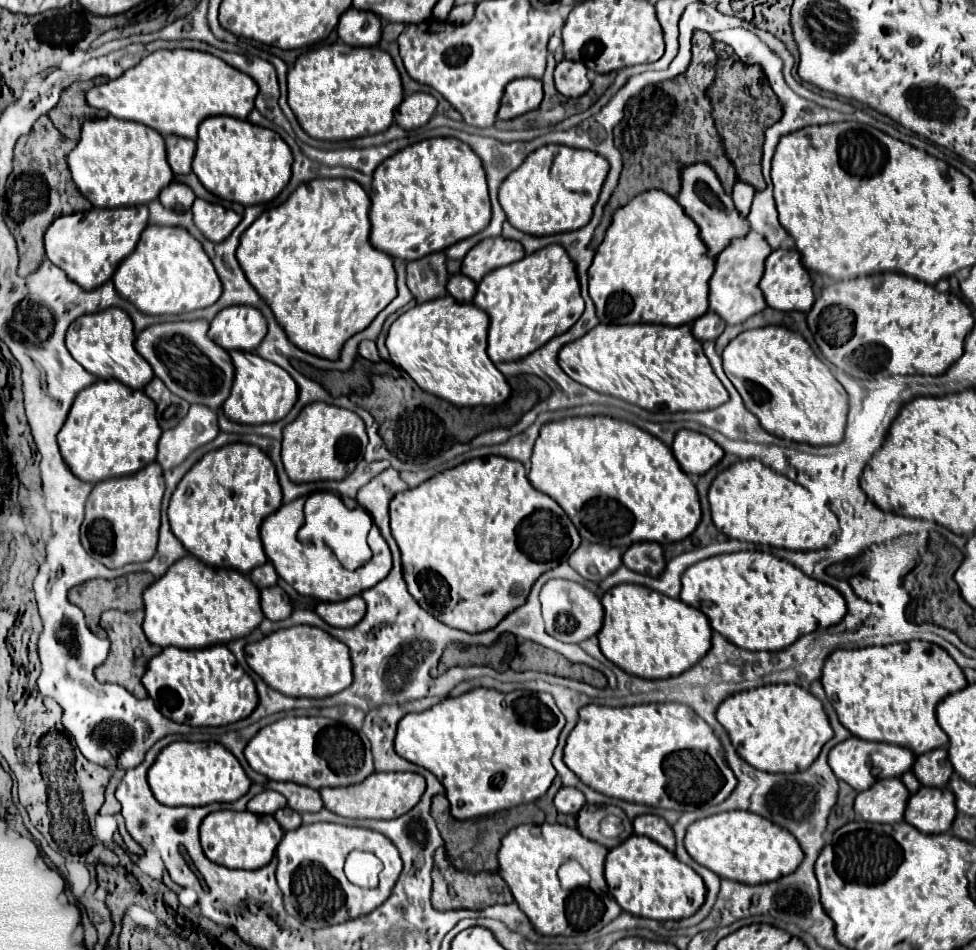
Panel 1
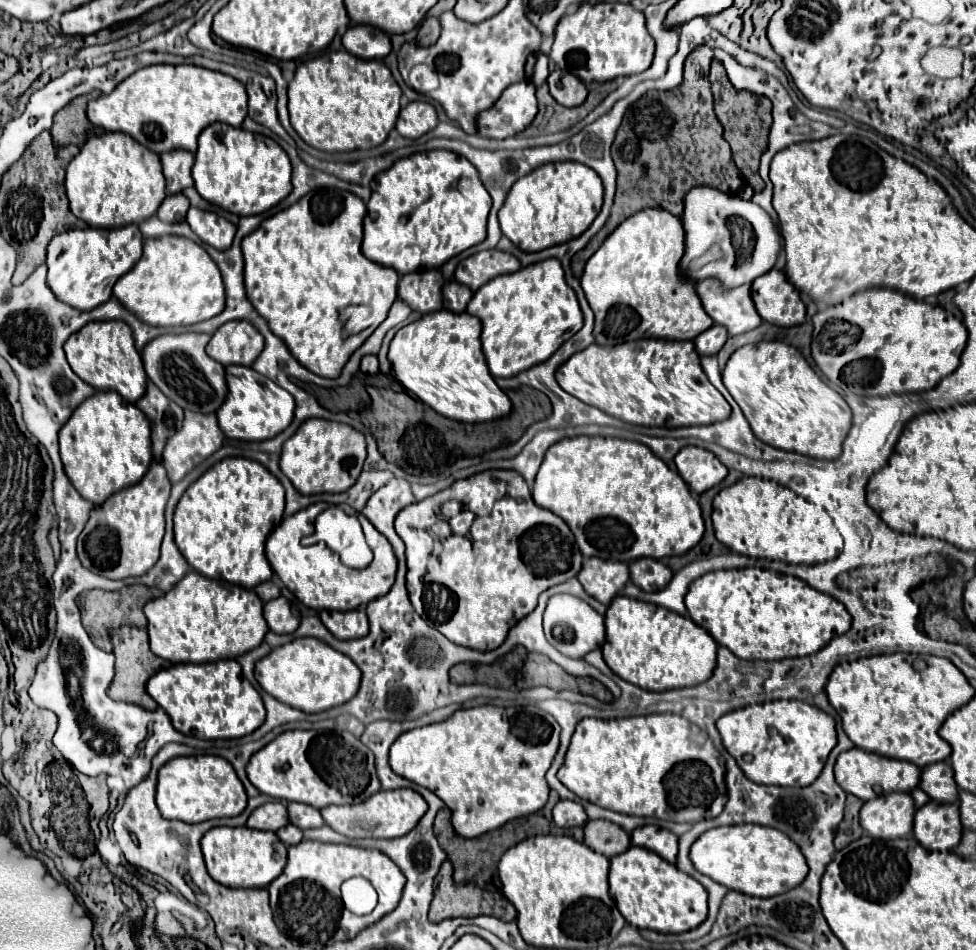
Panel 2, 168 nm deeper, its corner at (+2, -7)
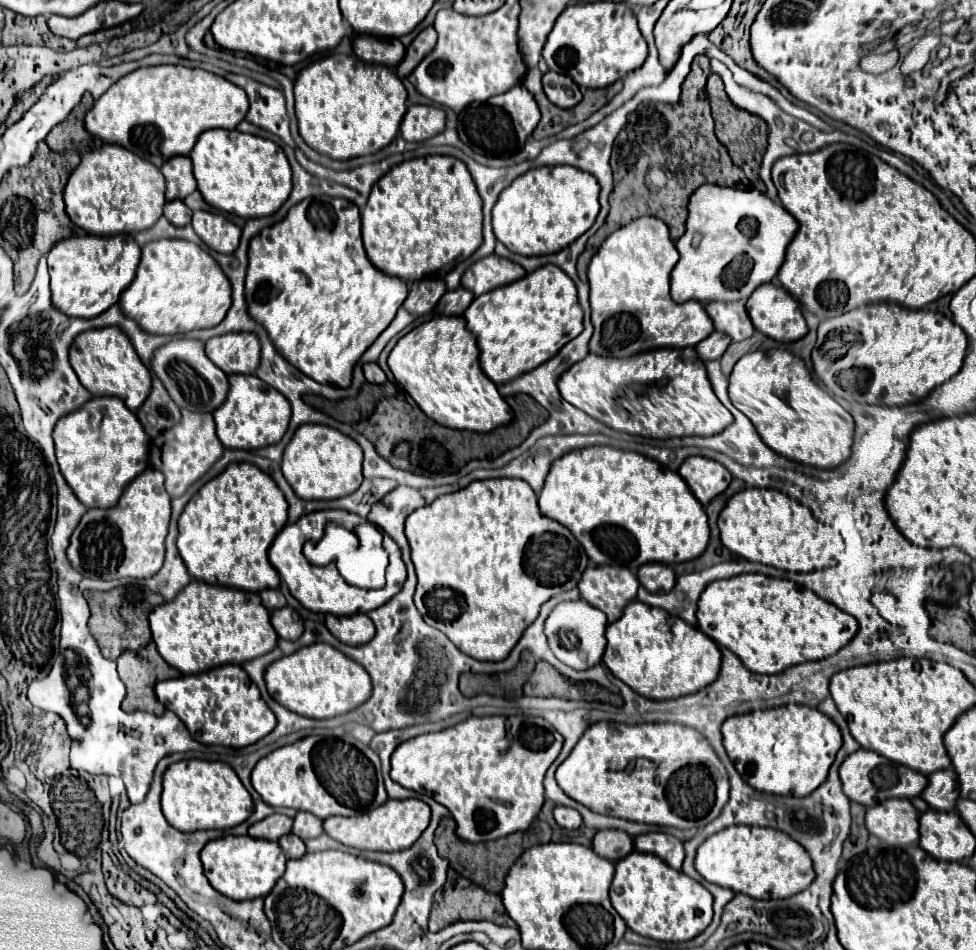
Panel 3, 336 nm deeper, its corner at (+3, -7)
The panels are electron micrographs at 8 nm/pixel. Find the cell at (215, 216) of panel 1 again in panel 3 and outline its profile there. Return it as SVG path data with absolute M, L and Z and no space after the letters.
M207 211L193 213L193 229L203 239L203 243L217 253L233 253L241 237L241 229L237 225Z

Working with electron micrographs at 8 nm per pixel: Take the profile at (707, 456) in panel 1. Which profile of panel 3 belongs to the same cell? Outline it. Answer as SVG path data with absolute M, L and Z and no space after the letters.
M701 455L687 457L679 467L679 475L685 479L693 495L703 505L707 505L721 491L725 491L731 483L731 475L729 471L725 471L725 467L721 467L721 463L705 459Z

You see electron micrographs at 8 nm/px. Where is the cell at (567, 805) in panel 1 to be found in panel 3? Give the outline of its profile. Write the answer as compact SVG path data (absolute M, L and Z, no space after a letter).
M557 805L553 813L555 813L557 825L561 825L563 829L579 829L581 823L583 823L581 815L575 809L569 809L569 807L563 807L563 805Z

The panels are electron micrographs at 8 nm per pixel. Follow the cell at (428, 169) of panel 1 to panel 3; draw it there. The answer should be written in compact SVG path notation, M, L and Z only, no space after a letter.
M427 155L389 169L373 185L361 223L363 245L371 263L403 281L423 279L425 275L443 279L483 241L481 195L465 163L449 155Z

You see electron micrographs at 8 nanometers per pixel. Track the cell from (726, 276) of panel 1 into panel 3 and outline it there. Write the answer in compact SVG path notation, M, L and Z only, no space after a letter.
M705 303L703 307L711 321L715 317L715 329L727 333L733 341L743 341L753 335L755 327L747 315L745 303Z

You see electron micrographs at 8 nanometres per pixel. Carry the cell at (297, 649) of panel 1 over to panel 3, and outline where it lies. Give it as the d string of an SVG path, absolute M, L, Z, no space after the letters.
M327 643L301 647L299 651L273 661L265 669L265 685L277 703L311 719L327 719L349 713L371 695L371 679L367 671Z

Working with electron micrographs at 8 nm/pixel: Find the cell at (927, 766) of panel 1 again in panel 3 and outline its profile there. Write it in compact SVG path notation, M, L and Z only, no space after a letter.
M953 767L935 771L933 775L929 775L929 783L921 793L921 799L925 799L929 807L937 811L953 811L957 797L959 797L957 775Z

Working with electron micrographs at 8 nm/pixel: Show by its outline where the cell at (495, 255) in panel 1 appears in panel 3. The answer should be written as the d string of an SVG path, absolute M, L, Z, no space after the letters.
M487 255L485 259L475 261L461 277L461 285L469 289L473 295L481 295L485 291L491 291L493 287L507 285L511 281L517 281L525 275L525 269L509 259L503 259L499 255Z

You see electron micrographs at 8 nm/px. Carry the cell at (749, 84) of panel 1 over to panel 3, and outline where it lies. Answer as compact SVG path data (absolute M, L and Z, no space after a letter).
M715 73L707 81L707 93L709 93L709 101L711 101L713 119L715 119L717 139L727 147L733 163L747 175L747 179L753 183L753 187L757 187L759 191L765 191L765 183L759 177L759 165L761 165L761 157L767 147L767 133L769 133L767 123L759 115L749 115L749 111L741 111L739 107L733 107L733 103L729 103L729 97L725 95L721 77Z

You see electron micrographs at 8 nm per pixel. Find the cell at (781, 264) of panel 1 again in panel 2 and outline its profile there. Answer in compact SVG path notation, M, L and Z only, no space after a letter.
M768 271L752 283L752 301L758 315L776 327L802 325L806 307L784 271Z

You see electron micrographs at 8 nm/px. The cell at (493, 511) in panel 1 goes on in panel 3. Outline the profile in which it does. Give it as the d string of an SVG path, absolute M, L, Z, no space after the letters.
M521 479L473 481L465 489L441 495L407 517L405 535L419 579L415 591L417 611L425 623L443 631L459 651L479 661L505 659L521 633L539 615L539 607L549 597L573 589L589 563L569 529L541 515L535 491Z

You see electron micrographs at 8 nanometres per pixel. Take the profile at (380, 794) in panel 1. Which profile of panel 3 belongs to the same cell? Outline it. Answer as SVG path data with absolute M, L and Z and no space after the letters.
M389 799L381 807L373 809L371 817L369 815L361 815L361 817L333 815L325 819L323 827L329 837L341 841L347 847L371 849L371 851L401 851L411 847L419 839L419 835L429 825L429 817L431 817L431 809L421 799L403 799L403 801Z

